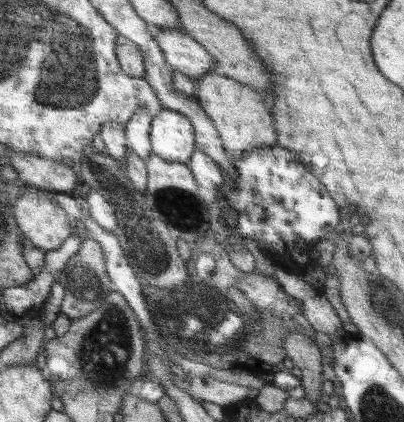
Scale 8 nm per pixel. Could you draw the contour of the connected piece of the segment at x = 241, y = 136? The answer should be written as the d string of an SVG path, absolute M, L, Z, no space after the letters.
M219 68L211 69L207 74L204 74L198 82L198 88L199 92L194 95L194 98L213 121L214 127L222 140L222 145L232 159L240 159L248 150L256 149L257 147L270 147L277 143L272 114L265 98L256 90L228 77Z

